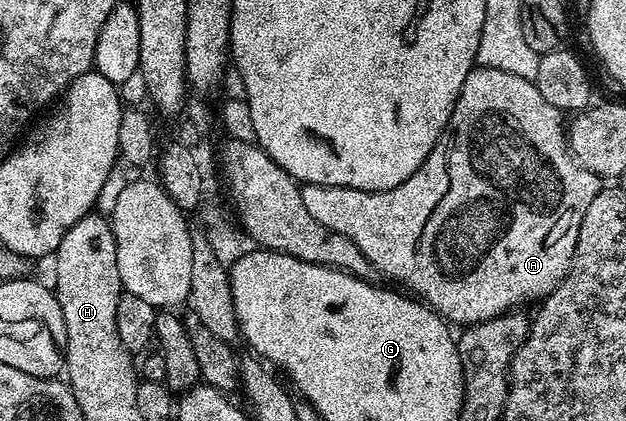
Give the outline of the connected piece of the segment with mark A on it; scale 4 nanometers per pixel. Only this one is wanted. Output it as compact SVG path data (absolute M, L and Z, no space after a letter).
M475 66L464 78L464 86L460 90L460 98L456 98L456 106L452 110L452 118L447 122L442 137L436 142L432 154L400 186L383 192L365 192L355 188L341 188L340 186L320 186L319 184L302 184L304 207L320 226L332 230L336 234L344 234L344 238L352 238L356 246L360 246L360 254L368 258L375 273L387 276L395 285L407 284L409 291L426 307L438 313L443 320L454 326L469 326L503 316L505 312L521 309L522 304L529 300L535 302L553 292L554 287L568 274L570 263L574 260L576 242L580 234L580 222L584 222L584 214L588 205L596 194L601 192L604 184L598 175L583 168L568 151L568 132L564 127L564 113L562 109L552 106L544 94L540 94L537 83L533 80L516 78L516 74L507 74L504 70L492 70Z

